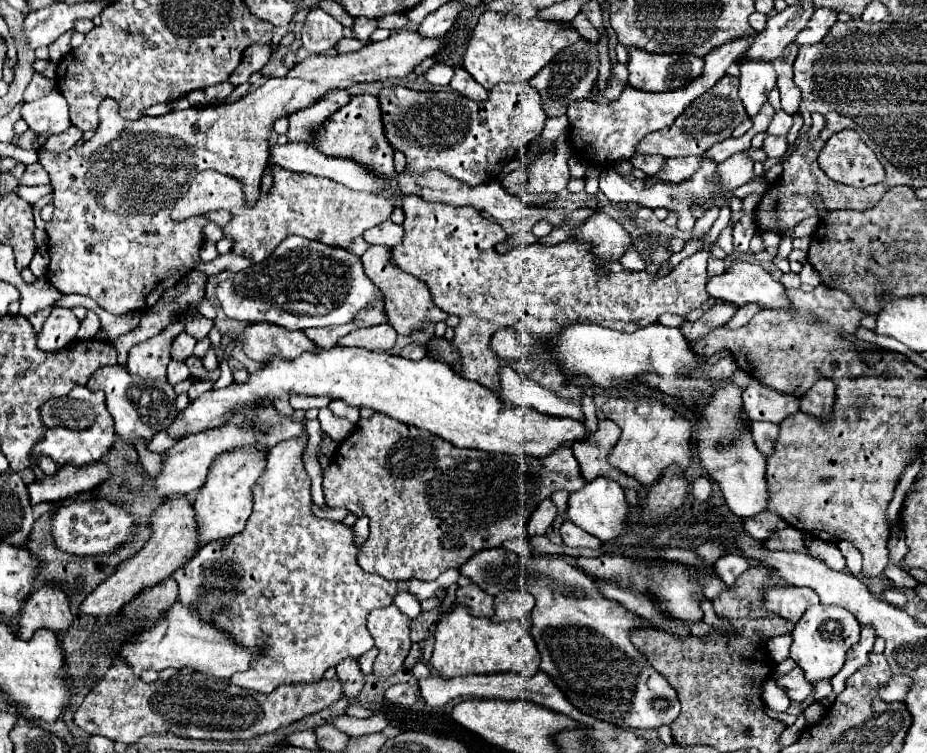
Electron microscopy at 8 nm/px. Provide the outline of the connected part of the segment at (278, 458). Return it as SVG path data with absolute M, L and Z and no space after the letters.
M303 429L299 437L277 443L269 451L269 463L259 487L255 487L255 505L245 529L229 539L211 541L203 545L195 557L173 577L179 583L179 603L195 609L203 619L211 619L211 625L225 629L235 637L239 645L255 651L251 667L235 673L227 679L229 685L237 685L255 693L271 693L283 683L313 683L323 677L323 671L335 667L343 659L359 659L367 653L375 641L365 627L371 609L391 605L395 595L409 591L419 601L435 595L439 587L449 587L461 575L459 569L447 569L435 581L387 581L381 575L363 571L357 563L361 545L355 543L353 527L343 521L319 519L311 511L311 479L303 467L303 451L309 435Z

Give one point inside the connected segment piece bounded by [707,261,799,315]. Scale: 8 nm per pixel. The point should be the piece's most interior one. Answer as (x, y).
(742, 283)

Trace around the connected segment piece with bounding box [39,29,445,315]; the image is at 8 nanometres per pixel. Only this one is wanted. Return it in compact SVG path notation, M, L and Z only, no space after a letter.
M401 29L389 39L379 43L369 43L361 51L347 55L311 55L297 63L285 77L269 79L259 89L247 93L235 103L189 107L185 111L169 111L157 117L143 117L139 121L127 121L117 111L115 99L105 99L99 107L99 125L95 135L83 145L73 145L71 149L53 155L43 147L39 149L39 163L51 177L53 185L53 219L45 223L49 235L49 269L47 279L61 293L81 293L91 297L97 305L113 315L123 315L123 311L147 311L157 303L157 299L179 281L193 263L199 259L199 249L203 245L201 229L207 219L193 216L185 221L175 221L171 217L173 205L189 189L189 183L197 173L205 169L215 169L225 175L235 175L243 181L247 191L247 203L255 201L259 195L259 181L269 159L269 133L273 121L285 113L295 113L315 99L321 99L329 89L347 89L355 83L383 81L387 77L405 77L415 65L423 63L427 57L439 53L445 45L445 37L423 37L417 29Z

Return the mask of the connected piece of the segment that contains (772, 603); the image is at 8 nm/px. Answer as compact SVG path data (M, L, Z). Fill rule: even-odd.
M787 585L767 589L767 609L783 615L785 619L791 619L793 623L797 623L807 607L815 603L819 603L819 595L811 587Z

